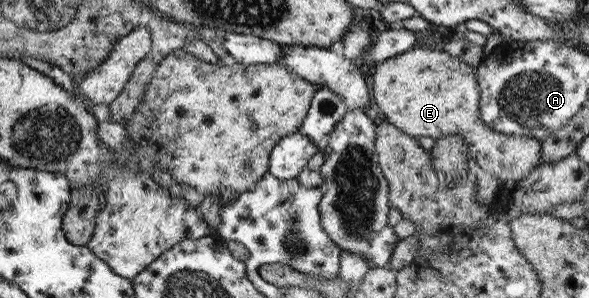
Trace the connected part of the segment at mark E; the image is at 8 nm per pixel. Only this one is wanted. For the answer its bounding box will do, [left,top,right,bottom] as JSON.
[371,46,542,184]

